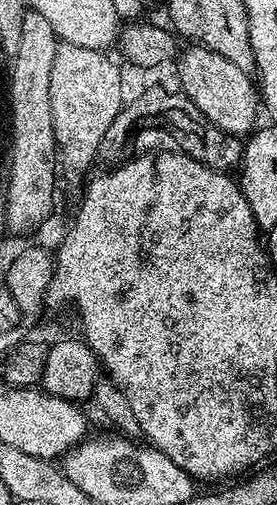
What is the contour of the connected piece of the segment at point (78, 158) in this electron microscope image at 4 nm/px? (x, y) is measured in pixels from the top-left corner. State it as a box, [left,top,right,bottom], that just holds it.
[48,42,124,172]

